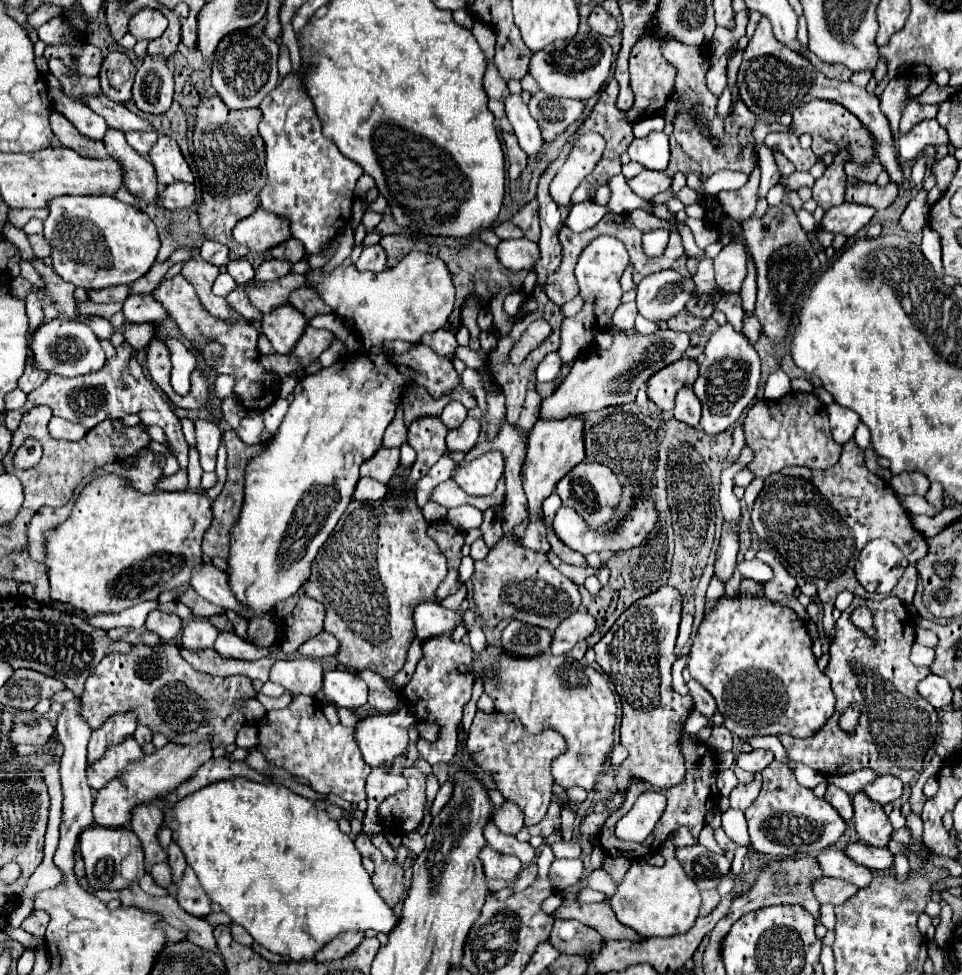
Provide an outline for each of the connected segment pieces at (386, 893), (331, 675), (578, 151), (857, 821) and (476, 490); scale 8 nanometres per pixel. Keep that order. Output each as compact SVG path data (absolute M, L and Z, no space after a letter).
M358 838L356 840L358 850L362 852L364 858L370 858L374 862L374 874L372 874L372 884L378 890L378 894L386 900L388 906L396 906L404 892L404 872L398 864L386 862L382 852L370 844L368 838Z
M332 670L324 674L324 694L336 708L360 708L368 702L368 686L348 670Z
M584 134L576 140L566 164L558 170L550 184L550 196L560 206L570 206L573 192L592 173L604 154L604 138L600 134Z
M864 792L854 794L852 804L854 804L854 828L858 832L858 838L862 842L868 842L870 846L886 848L892 834L892 826L882 806L868 800Z
M496 450L482 454L456 474L456 484L470 496L488 496L496 490L498 480L504 476L504 456Z

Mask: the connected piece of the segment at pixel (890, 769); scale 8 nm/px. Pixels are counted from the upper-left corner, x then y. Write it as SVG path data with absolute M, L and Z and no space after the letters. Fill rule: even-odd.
M888 596L882 602L862 598L852 600L836 622L830 662L824 670L832 682L836 712L826 720L820 732L812 734L812 738L798 740L788 734L778 736L792 762L810 766L824 776L872 768L878 776L890 774L900 776L904 784L912 782L912 778L924 768L924 756L938 740L938 712L918 694L916 688L916 684L932 670L918 668L910 662L910 650L916 636L908 636L906 632L912 628L914 618L896 596ZM860 606L866 606L874 616L876 640L868 638L852 624L852 612ZM852 702L860 704L862 714L856 732L848 736L838 728L838 718Z

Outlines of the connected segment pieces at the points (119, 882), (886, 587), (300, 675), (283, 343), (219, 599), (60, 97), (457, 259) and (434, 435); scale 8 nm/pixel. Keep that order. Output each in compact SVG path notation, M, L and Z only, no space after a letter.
M90 828L84 830L80 836L80 850L86 864L86 880L92 888L104 888L104 890L124 890L128 884L138 884L144 876L144 848L138 840L138 836L128 828Z
M884 538L872 540L856 562L856 578L868 592L890 594L906 568L904 554Z
M276 660L270 670L270 680L280 684L290 694L314 696L322 690L322 674L320 660Z
M290 304L276 308L262 320L262 332L268 336L278 354L288 354L290 350L294 350L294 344L300 340L306 326L308 322L304 314Z
M208 562L194 570L194 576L192 576L190 584L200 596L204 596L206 600L210 600L218 606L224 606L226 610L232 610L236 614L246 614L248 612L248 608L244 608L232 596L232 588L228 584L228 574L218 570L216 566L212 566Z
M58 88L48 90L48 96L50 96L54 108L58 112L62 112L84 136L100 140L106 134L106 130L108 130L106 120L102 116L98 116L96 112L92 112L86 104L72 100L72 98L68 100L68 96Z
M474 240L462 252L452 252L452 250L444 248L444 250L440 250L440 258L446 260L448 270L452 274L452 280L454 280L454 286L456 286L456 306L454 306L452 316L444 324L444 328L452 330L452 332L456 332L460 326L460 308L464 306L466 296L478 296L482 300L482 306L486 306L490 312L496 312L496 308L502 308L502 302L508 294L522 290L524 278L528 276L528 270L512 272L512 270L504 268L496 256L496 250L488 244L484 244L482 240Z
M422 416L408 426L408 444L416 450L416 462L408 474L408 488L414 488L446 452L446 434L448 430L438 416Z

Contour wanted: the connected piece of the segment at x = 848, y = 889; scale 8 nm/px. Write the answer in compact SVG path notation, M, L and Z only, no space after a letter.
M826 876L814 880L812 888L814 888L814 896L820 904L832 904L832 906L844 904L850 896L854 896L858 892L858 888L852 886L850 882L826 878Z

